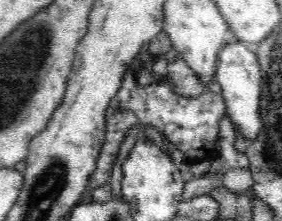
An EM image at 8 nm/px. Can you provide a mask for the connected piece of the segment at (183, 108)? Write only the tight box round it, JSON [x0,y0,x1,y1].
[80,69,226,203]

